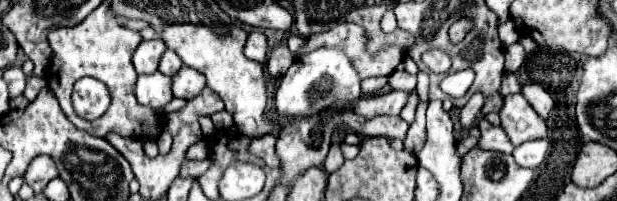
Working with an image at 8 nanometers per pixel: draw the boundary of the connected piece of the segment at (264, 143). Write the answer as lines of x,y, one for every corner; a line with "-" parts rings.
265,134
259,138
253,138
251,144
247,146
249,154
259,156
269,168
277,168
277,156
275,156
275,136

